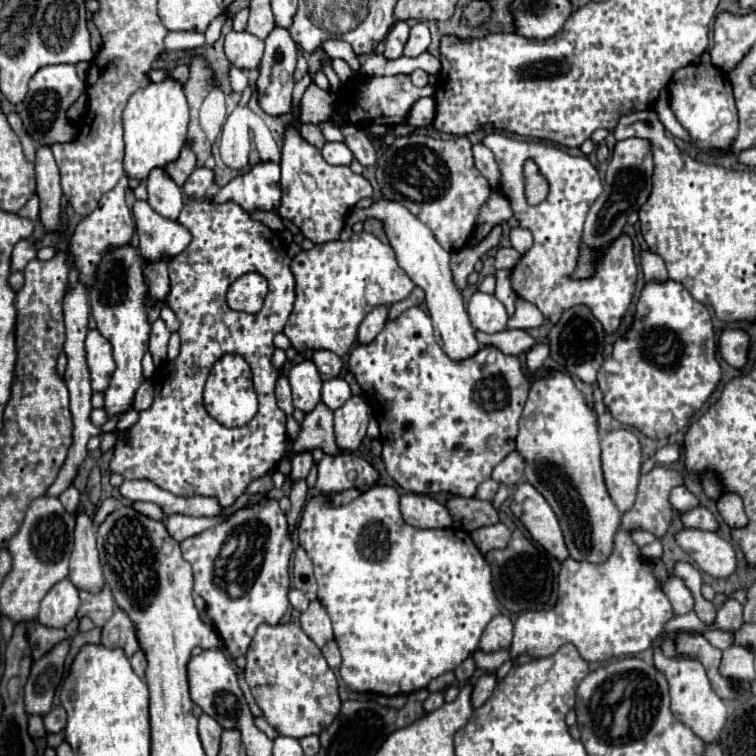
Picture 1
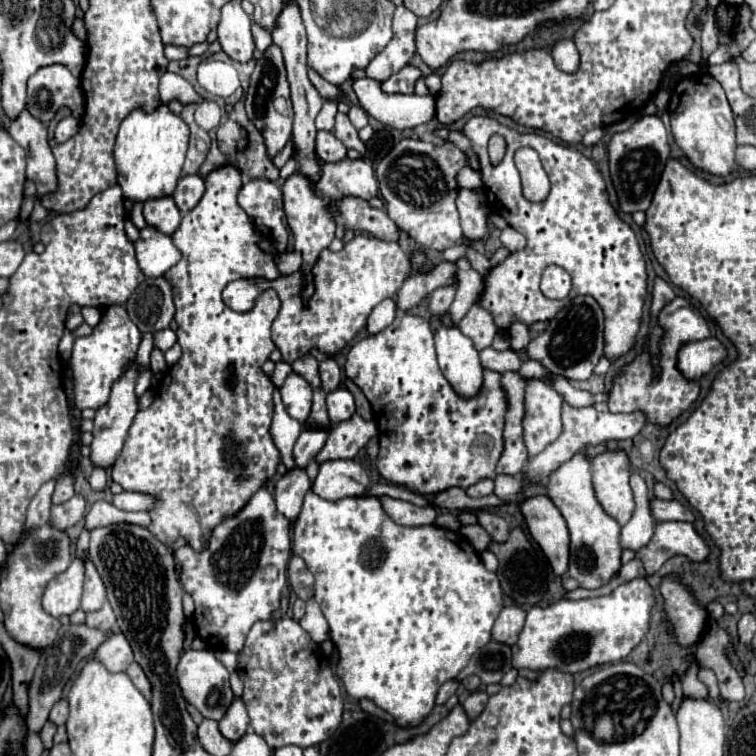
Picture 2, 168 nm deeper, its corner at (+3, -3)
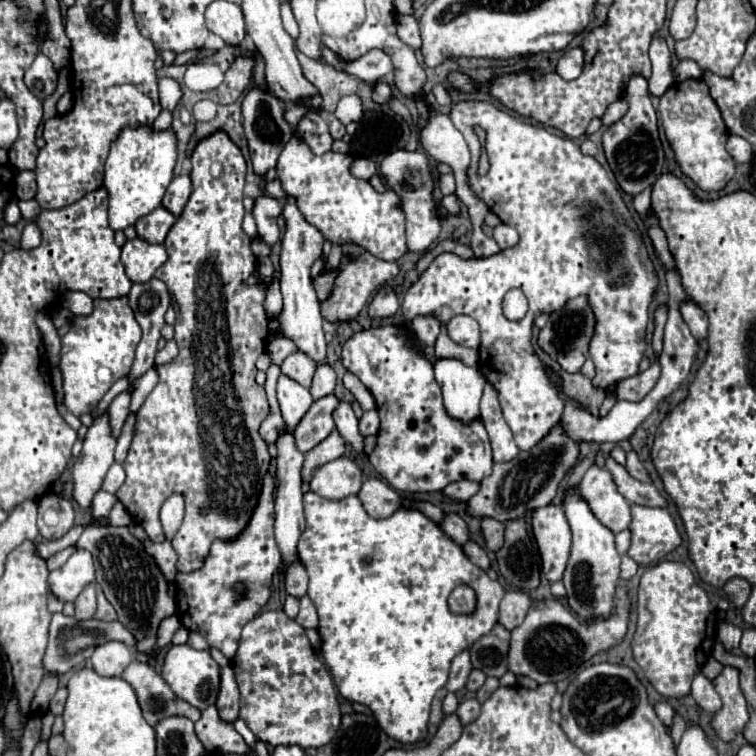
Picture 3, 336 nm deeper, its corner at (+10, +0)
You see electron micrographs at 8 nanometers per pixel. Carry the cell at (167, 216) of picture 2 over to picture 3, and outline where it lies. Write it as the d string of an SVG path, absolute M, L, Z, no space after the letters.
M157 207L139 219L135 223L135 229L141 239L145 239L149 243L163 243L165 235L173 227L173 223L175 223L175 215L169 213L165 207Z

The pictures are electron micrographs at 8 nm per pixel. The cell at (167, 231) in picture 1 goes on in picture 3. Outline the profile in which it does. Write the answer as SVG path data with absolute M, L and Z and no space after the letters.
M139 237L123 245L121 263L125 265L125 273L133 283L149 281L165 261L167 261L167 251L163 245L149 243Z

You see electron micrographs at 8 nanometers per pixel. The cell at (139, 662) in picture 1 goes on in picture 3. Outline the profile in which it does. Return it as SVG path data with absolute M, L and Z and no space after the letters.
M135 659L121 677L133 685L139 705L143 709L143 717L149 721L149 725L155 725L169 715L183 715L191 721L197 721L201 717L201 711L179 699L167 685L167 681L149 665Z

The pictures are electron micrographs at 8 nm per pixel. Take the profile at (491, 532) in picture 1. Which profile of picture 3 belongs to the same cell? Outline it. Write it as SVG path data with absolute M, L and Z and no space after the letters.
M455 513L447 515L441 527L443 527L443 531L445 531L449 537L453 537L453 541L457 541L459 545L465 545L465 543L469 541L469 527L467 527L467 523L465 523L459 515L455 515Z

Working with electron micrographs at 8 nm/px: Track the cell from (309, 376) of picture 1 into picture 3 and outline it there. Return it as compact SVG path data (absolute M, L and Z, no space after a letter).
M279 375L277 399L281 405L283 419L291 429L295 429L295 425L301 421L301 417L307 413L307 409L313 403L311 393L305 387L301 387L297 381L289 379L287 375Z

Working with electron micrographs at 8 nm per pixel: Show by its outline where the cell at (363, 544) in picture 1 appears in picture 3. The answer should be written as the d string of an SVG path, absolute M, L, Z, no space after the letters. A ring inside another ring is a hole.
M313 491L303 495L303 507L307 527L297 543L297 553L309 573L307 595L319 613L317 631L323 641L321 655L339 693L349 701L367 705L389 737L401 743L425 739L431 701L447 683L453 657L469 649L495 627L499 619L499 601L505 595L503 587L481 567L471 563L463 547L417 509L399 509L387 519L373 519L367 515L357 495L331 501ZM457 585L467 585L475 591L477 605L469 615L455 615L449 611L447 597Z

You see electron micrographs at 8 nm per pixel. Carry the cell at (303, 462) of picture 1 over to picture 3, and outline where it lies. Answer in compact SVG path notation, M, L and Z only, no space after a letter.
M335 395L313 401L311 409L305 413L305 417L299 421L299 425L293 429L295 445L301 453L311 451L335 429L331 413L337 407L337 401L339 399Z

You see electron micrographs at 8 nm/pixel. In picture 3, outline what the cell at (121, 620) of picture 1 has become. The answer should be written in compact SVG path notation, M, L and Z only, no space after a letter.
M107 641L91 655L91 665L103 677L119 677L133 661L133 651L121 641Z

